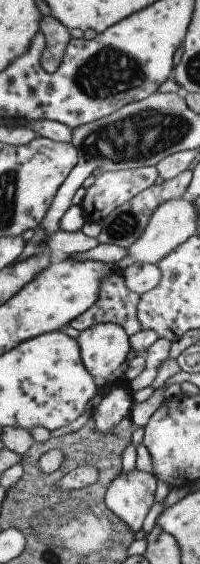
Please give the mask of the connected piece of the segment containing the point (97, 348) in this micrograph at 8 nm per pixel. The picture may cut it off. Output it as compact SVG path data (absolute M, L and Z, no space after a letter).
M97 323L80 331L76 337L83 367L91 377L109 377L115 369L125 364L129 336L119 325Z

